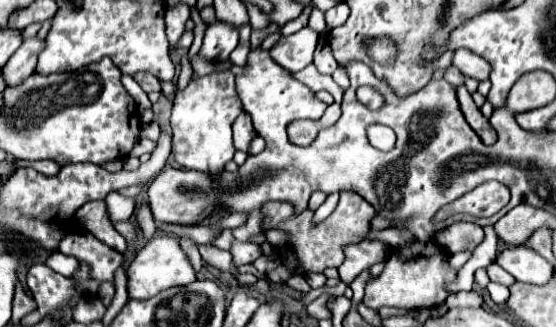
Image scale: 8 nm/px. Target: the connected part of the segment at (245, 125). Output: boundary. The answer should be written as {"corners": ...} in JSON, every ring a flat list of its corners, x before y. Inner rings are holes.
{"corners":[[243,112,243,114,233,122,233,142,235,142,235,148,247,152,247,150,249,150,249,142,251,142,253,136,255,136,255,130,253,130,251,118,249,118,249,114]]}

